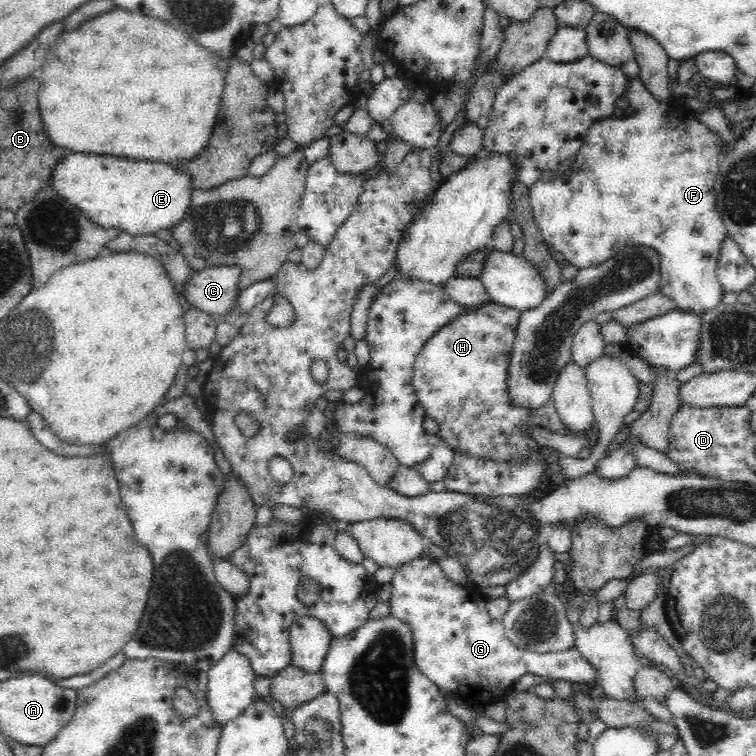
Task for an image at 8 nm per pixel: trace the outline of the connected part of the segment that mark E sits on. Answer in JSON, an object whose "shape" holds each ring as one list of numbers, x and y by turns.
{"shape":[[68,154,51,170,49,186,61,199,82,212,102,228,120,228,120,232,152,235,158,230,176,227,190,204,190,179,185,172,172,170,158,162,132,162,114,156]]}

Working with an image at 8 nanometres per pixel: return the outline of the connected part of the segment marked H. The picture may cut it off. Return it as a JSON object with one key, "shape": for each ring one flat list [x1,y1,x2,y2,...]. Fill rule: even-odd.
{"shape":[[490,300,440,327,416,355,412,384,419,405,438,424,437,435,455,454,506,465,532,463,542,447,531,439,530,410,512,403,508,368,522,312]]}

